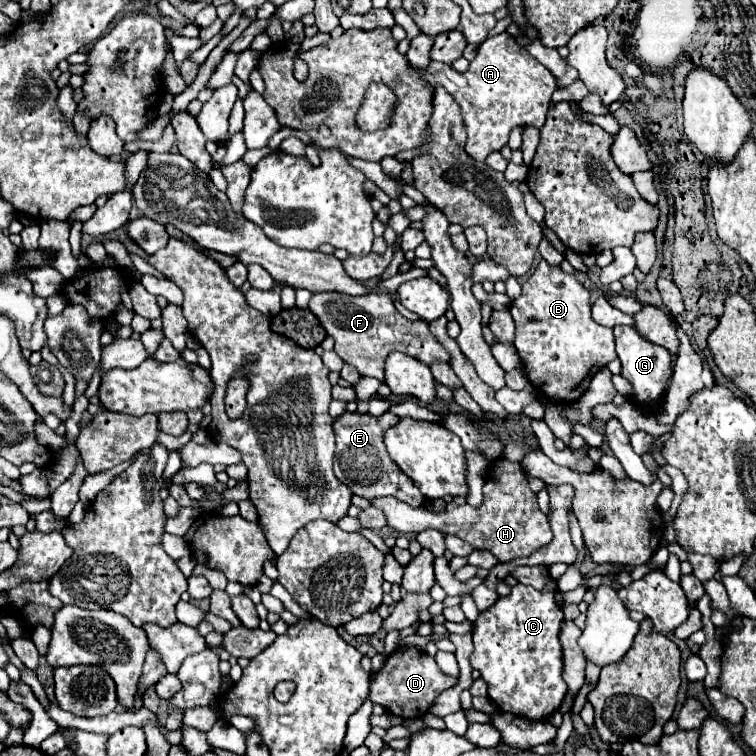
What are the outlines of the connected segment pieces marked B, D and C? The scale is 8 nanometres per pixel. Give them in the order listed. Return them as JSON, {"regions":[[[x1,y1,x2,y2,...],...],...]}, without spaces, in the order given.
{"regions":[[[540,261,528,283,522,287,522,295,510,305,512,319,516,323,514,347,518,349,520,359,524,361,528,381,540,393,542,399,552,403,570,405,576,403,588,389,588,381,610,361,616,359,614,335,612,329,598,325,590,315,590,293,584,285,578,283,574,275,564,273,560,267,550,267,546,261]],[[400,647,394,653,390,653,384,661,384,665,374,673,370,683,370,695,368,699,372,703,378,703,386,709,386,713,402,717,402,719,416,719,424,717,426,711,432,707,434,699,444,691,458,683,456,677,450,677,440,671,434,657,430,657,426,651,418,647]],[[518,583,510,595,500,597,490,609,482,611,474,623,474,651,470,655,472,669,478,669,488,683,488,697,504,713,528,719,548,719,558,711,566,681,562,679,562,647,558,641,562,609,554,601,554,585,536,591]]]}

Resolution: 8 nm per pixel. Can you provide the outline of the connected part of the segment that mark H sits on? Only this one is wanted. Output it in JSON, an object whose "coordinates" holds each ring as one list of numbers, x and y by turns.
{"coordinates":[[500,457,490,465,492,465,490,467,492,479,486,479,484,501,480,507,470,507,468,503,456,505,452,501,448,503,448,509,444,513,434,513,424,507,412,509,410,505,396,501,396,497,380,497,374,499,372,505,386,513,388,525,398,533,420,533,432,527,446,535,456,535,468,541,474,549,490,551,492,555,496,555,500,563,512,561,516,557,528,557,552,541,552,529,548,517,538,509,536,495,528,487,528,479,520,463,512,463,506,457]]}

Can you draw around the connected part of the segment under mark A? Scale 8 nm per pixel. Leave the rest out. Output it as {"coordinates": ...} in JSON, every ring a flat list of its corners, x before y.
{"coordinates":[[504,31,486,41,488,45,478,49,478,55,464,73,436,61,432,61,430,67,420,73,432,87,444,85,462,107,464,125,468,131,466,151,476,161,484,161,492,151,500,151,508,143,514,127,542,129,546,121,546,107,552,93,558,89,556,77,524,47,520,47,512,35]]}

